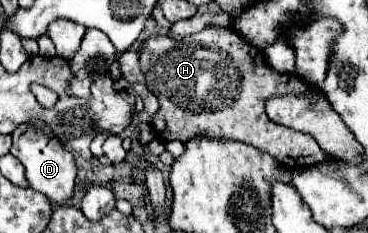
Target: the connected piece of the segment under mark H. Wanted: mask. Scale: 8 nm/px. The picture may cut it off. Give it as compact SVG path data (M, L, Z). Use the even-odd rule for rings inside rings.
M205 28L183 40L175 40L169 34L151 36L141 42L139 56L147 88L159 100L151 130L163 142L187 142L193 136L239 140L269 152L291 170L329 158L313 136L275 124L265 114L265 100L269 96L303 94L311 88L295 74L271 70L263 58L263 50L251 46L233 28Z

